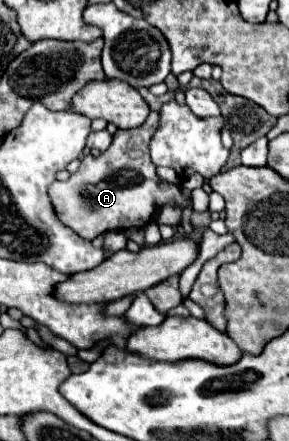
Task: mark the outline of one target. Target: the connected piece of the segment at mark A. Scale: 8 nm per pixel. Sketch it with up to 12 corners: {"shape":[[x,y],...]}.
{"shape":[[158,112],[116,130],[50,186],[58,218],[92,240],[144,228],[182,192],[156,176]]}

